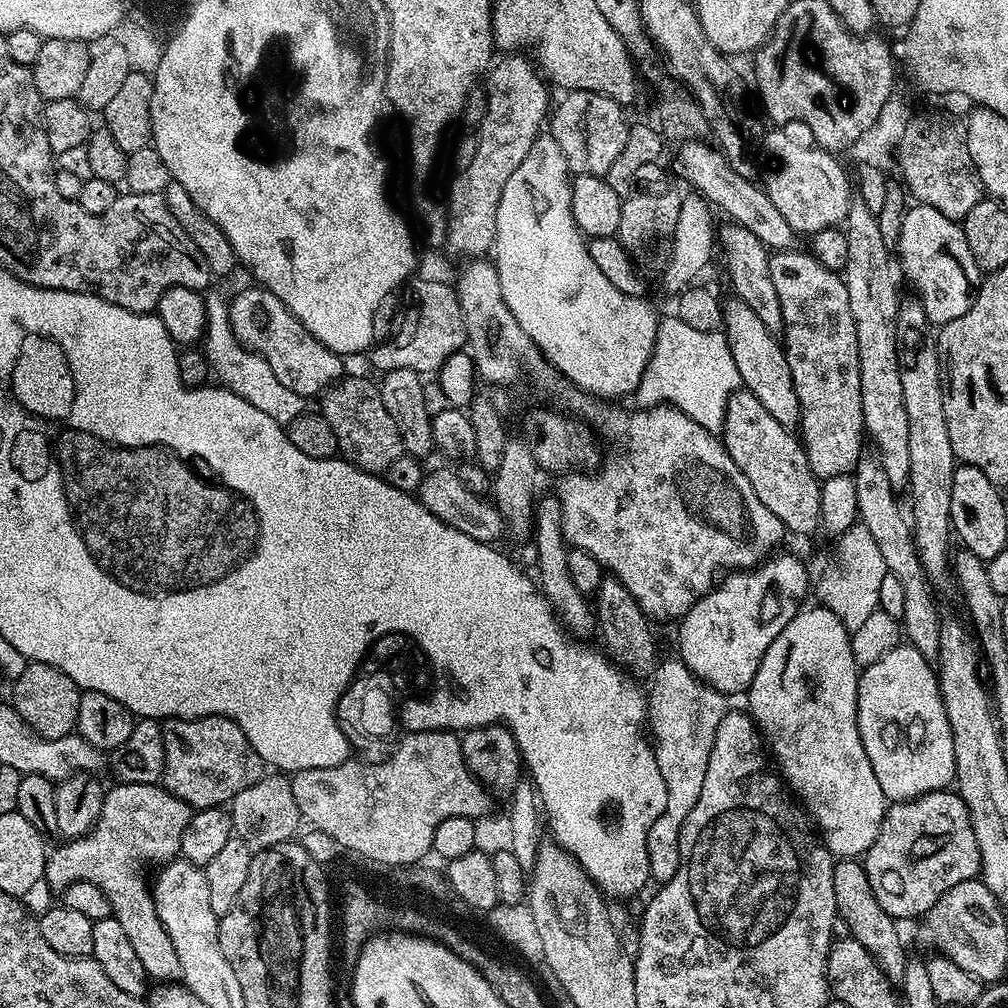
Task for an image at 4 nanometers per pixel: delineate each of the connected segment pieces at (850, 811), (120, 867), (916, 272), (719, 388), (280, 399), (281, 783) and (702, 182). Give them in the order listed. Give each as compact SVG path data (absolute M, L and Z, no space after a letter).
M805 607L797 612L782 634L774 638L770 650L766 650L758 666L758 674L754 674L752 684L746 690L746 708L760 729L774 760L776 755L780 763L779 775L814 821L824 847L836 858L860 858L874 838L878 838L886 801L882 786L878 786L878 778L874 778L874 766L870 766L870 758L866 758L858 730L856 715L860 672L851 650L851 635L829 608L815 607Z
M160 784L113 785L104 793L104 808L95 828L48 852L43 883L60 894L74 882L94 882L110 898L112 915L122 922L146 974L156 982L176 982L182 977L182 966L174 942L158 918L149 881L144 881L144 863L163 866L180 856L182 830L186 830L194 809Z
M913 203L901 218L901 233L894 252L898 257L899 271L902 276L904 271L905 278L912 283L913 290L917 292L915 295L918 297L919 304L924 308L933 326L954 322L954 318L962 318L962 314L970 310L976 297L976 289L982 283L982 273L980 267L974 262L974 254L970 250L970 242L966 242L964 229L957 221L946 218L946 214L934 210L934 206Z
M668 314L658 326L652 357L638 382L634 400L640 408L669 404L694 418L707 432L716 434L724 427L728 399L741 388L738 366L734 364L734 354L730 354L728 337L723 331L694 330L676 315Z
M208 296L205 299L206 306L206 330L202 341L202 351L208 360L208 366L213 377L216 376L221 385L230 389L238 398L246 398L250 406L257 410L262 410L262 414L267 414L269 418L274 418L274 422L287 426L294 422L306 410L305 397L294 394L287 386L282 386L278 382L278 377L274 375L274 370L260 357L257 352L252 352L241 344L239 338L232 333L232 327L228 321L228 304L220 296Z
M266 774L258 782L254 782L254 786L246 786L246 790L239 792L230 802L230 811L233 833L242 842L246 842L253 853L289 843L301 831L302 817L294 802L292 782L284 774Z
M688 142L676 156L676 168L680 171L680 176L697 193L700 193L712 206L721 208L725 212L727 219L734 224L746 226L754 238L758 238L770 250L788 250L792 244L798 240L798 234L778 214L778 206L770 202L767 192L759 183L755 184L755 179L743 176L735 172L728 164L728 159L723 156L711 143L708 142Z

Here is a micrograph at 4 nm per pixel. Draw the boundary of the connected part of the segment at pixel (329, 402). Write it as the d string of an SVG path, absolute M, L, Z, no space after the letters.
M345 375L319 397L318 403L320 403L318 405L320 415L326 418L326 422L330 422L338 438L339 455L349 464L355 464L363 472L384 474L399 456L405 455L402 434L398 434L397 423L386 410L386 405L382 403L382 394L375 379L373 381L363 380L360 376Z

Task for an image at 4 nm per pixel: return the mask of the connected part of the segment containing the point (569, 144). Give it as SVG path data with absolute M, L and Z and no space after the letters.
M568 92L560 105L550 112L550 135L562 154L566 154L569 173L576 176L607 177L610 166L614 166L614 158L622 154L622 146L626 146L629 121L624 121L625 109L601 92Z

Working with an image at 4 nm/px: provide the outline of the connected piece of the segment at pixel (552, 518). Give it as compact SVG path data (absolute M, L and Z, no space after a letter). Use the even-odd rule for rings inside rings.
M555 494L541 495L536 501L536 518L531 541L536 542L536 572L535 579L538 587L544 593L552 611L556 613L565 632L576 638L588 638L588 635L597 631L597 619L593 605L580 593L570 579L568 565L569 543L562 534L562 506ZM576 635L576 636L575 636Z

